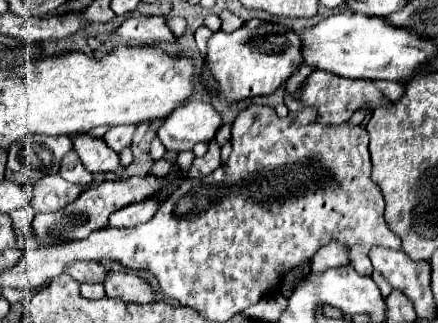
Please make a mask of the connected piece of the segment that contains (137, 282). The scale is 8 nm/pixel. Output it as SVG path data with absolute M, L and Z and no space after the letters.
M110 272L104 288L108 298L122 298L124 302L148 304L156 300L156 290L136 272Z

